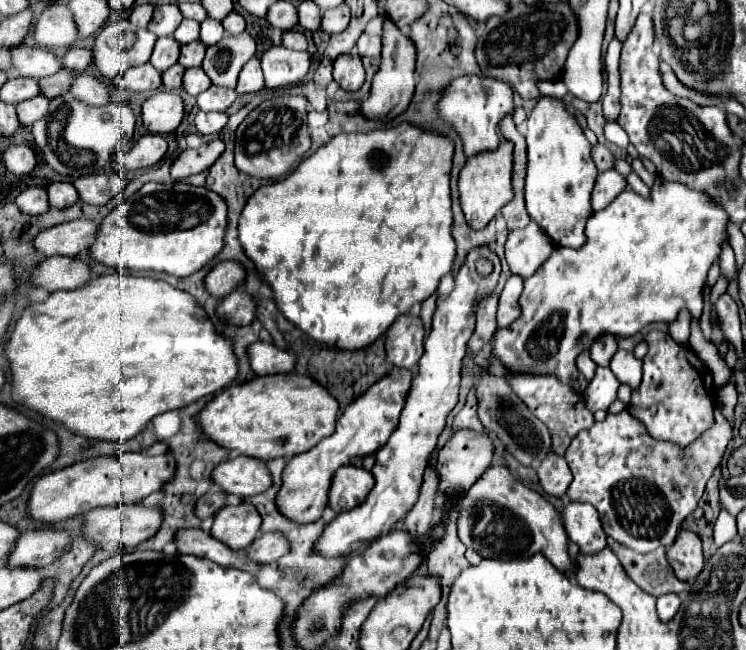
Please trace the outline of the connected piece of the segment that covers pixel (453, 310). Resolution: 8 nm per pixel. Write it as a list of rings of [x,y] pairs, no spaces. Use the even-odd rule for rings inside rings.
[[[488,244],[476,246],[464,258],[462,268],[454,276],[454,290],[448,296],[438,296],[436,310],[432,318],[432,330],[424,342],[424,356],[420,358],[418,376],[412,380],[412,388],[406,398],[406,406],[400,414],[400,424],[394,434],[388,438],[386,446],[376,452],[376,464],[372,474],[376,478],[374,488],[368,498],[354,510],[346,514],[338,514],[324,530],[318,540],[316,550],[324,556],[340,556],[354,554],[362,546],[370,544],[374,538],[388,534],[394,524],[406,516],[414,498],[418,498],[418,486],[422,484],[422,470],[426,468],[428,456],[436,448],[438,436],[444,430],[446,416],[458,402],[458,384],[460,384],[460,364],[466,354],[466,344],[476,326],[476,310],[478,304],[496,288],[500,276],[500,258]],[[476,258],[488,258],[494,262],[494,272],[488,278],[476,274],[474,262]]]

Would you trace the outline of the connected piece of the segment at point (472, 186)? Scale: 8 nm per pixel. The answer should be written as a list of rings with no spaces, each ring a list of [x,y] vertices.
[[[504,138],[496,150],[482,152],[474,158],[468,158],[466,166],[460,172],[460,182],[458,182],[460,202],[462,202],[462,210],[466,214],[466,220],[474,230],[484,228],[512,196],[512,184],[510,184],[512,152],[514,152],[514,144]]]

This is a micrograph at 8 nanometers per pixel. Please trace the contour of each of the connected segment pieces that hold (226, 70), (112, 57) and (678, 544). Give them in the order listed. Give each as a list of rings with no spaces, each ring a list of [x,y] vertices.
[[[248,30],[240,34],[224,34],[224,38],[208,46],[202,68],[210,76],[212,84],[234,88],[242,66],[256,56],[256,40]]]
[[[118,18],[114,22],[108,22],[98,34],[96,34],[96,44],[94,44],[94,64],[98,66],[100,74],[106,78],[118,78],[118,74],[124,74],[132,66],[140,66],[150,62],[152,50],[154,50],[156,36],[148,28],[138,28],[130,24],[130,20]]]
[[[682,528],[678,538],[670,544],[670,548],[666,548],[666,558],[680,580],[696,578],[704,568],[700,538],[694,532]]]

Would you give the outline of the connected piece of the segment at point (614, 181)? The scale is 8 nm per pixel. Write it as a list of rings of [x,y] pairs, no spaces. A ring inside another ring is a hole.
[[[606,170],[606,174],[598,174],[592,190],[592,210],[598,212],[606,208],[624,190],[626,190],[626,178],[622,178],[616,170]]]

